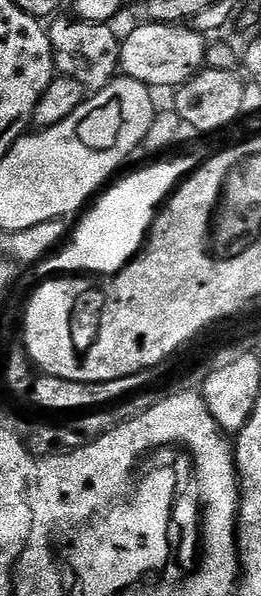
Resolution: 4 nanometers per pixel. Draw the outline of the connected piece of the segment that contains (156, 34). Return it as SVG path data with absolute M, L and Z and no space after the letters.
M141 22L138 28L124 33L121 42L121 72L152 90L176 90L206 67L206 47L206 37L200 32L194 32L192 27Z

